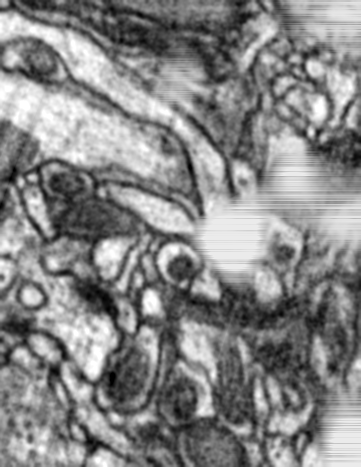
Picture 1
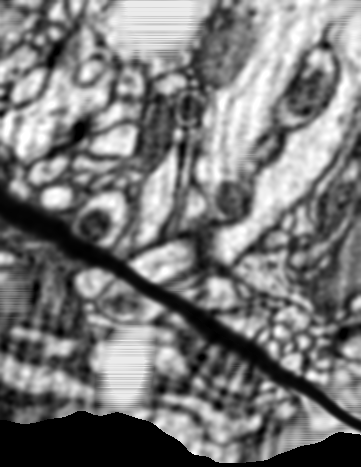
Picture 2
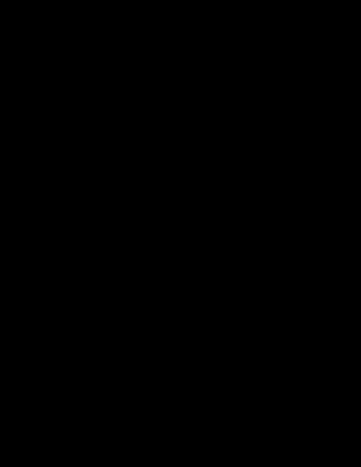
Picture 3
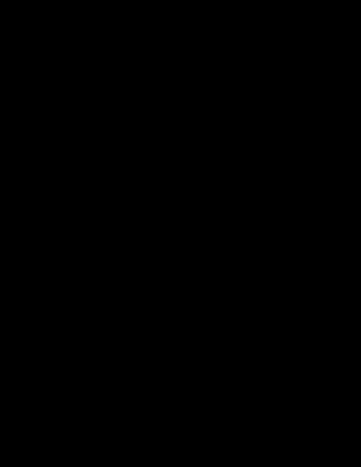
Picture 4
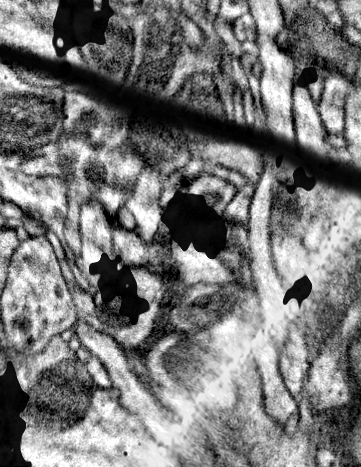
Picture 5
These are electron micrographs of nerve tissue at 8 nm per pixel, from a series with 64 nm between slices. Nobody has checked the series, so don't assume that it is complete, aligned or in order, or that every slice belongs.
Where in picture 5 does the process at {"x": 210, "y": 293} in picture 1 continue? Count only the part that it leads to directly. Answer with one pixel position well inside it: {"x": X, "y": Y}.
{"x": 238, "y": 209}

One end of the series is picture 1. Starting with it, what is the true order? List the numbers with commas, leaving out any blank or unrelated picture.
1, 2, 5

